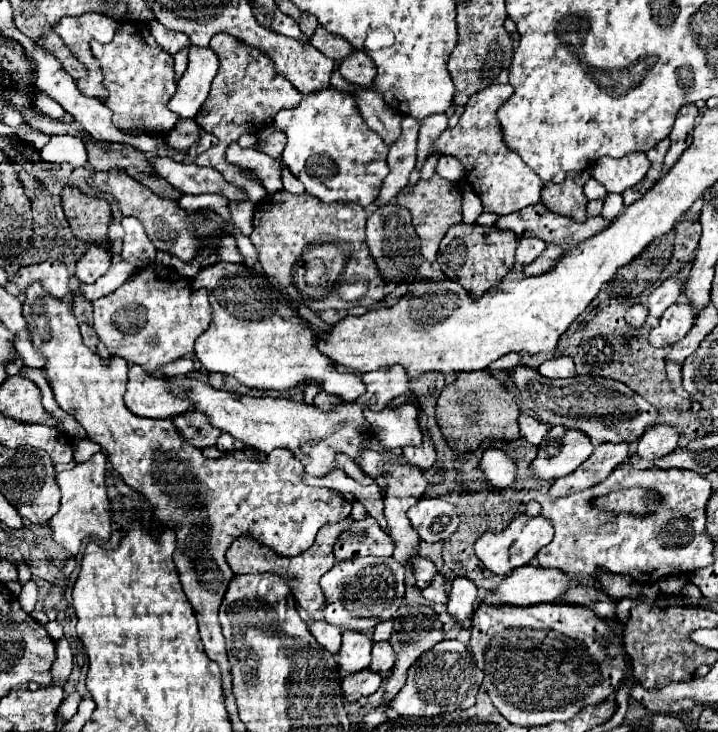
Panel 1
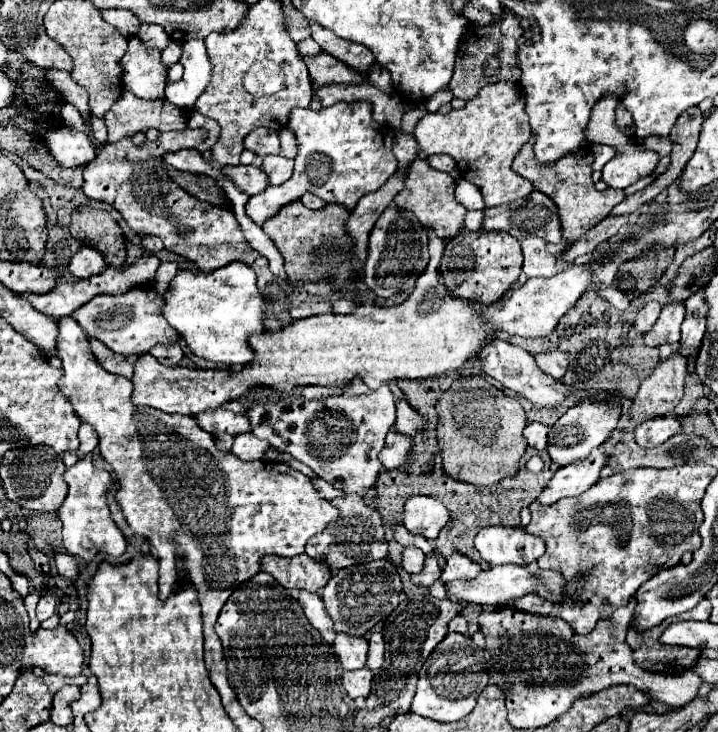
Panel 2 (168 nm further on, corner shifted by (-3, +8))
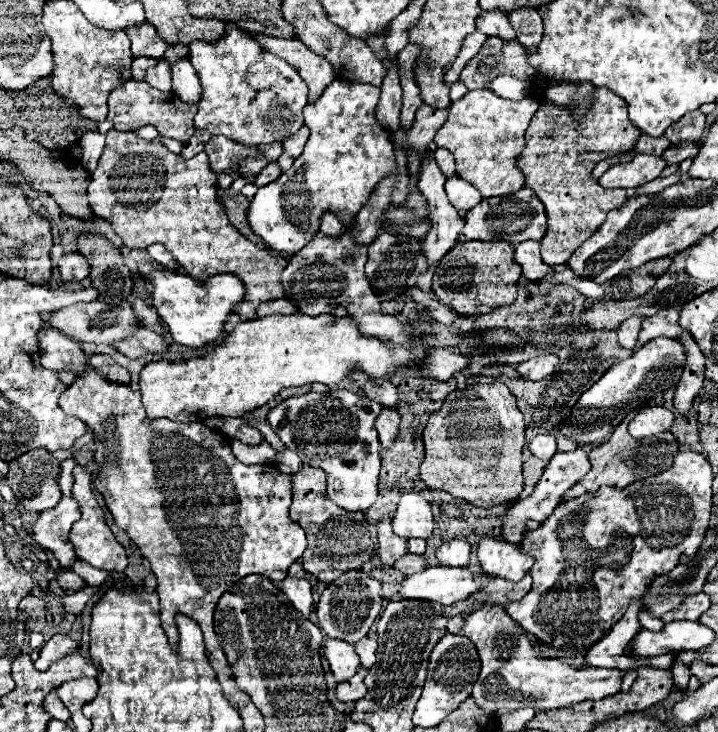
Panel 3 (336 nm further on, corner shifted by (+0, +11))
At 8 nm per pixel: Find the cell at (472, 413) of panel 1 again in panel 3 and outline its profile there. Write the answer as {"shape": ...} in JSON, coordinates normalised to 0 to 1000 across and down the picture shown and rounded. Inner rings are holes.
{"shape":[[[698,522],[689,525],[659,525],[648,533],[634,533],[617,549],[617,557],[603,563],[592,587],[592,628],[586,634],[586,656],[600,669],[620,669],[628,678],[648,683],[664,694],[687,694],[723,683],[728,672],[728,609],[731,609],[731,579],[728,566],[717,552],[717,541]]]}

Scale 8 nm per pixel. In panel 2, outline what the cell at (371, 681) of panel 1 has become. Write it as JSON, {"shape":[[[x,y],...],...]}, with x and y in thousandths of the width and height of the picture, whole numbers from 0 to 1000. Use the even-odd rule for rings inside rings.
{"shape":[[[513,911],[482,917],[476,922],[476,936],[485,947],[485,952],[513,952],[515,949],[515,933],[518,933],[518,917]]]}

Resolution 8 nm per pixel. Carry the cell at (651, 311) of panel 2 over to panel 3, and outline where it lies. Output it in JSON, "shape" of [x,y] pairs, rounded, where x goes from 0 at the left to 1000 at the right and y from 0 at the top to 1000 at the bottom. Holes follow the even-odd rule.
{"shape":[[[870,437],[862,451],[859,451],[859,464],[868,475],[873,478],[882,478],[887,473],[887,456],[890,456],[890,448],[893,448],[893,437]]]}

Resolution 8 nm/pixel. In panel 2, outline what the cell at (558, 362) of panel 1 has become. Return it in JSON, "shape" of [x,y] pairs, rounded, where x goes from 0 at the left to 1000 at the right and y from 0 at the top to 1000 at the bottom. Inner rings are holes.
{"shape":[[[772,480],[772,482],[749,482],[747,488],[749,501],[760,510],[769,512],[772,518],[783,518],[791,507],[791,496],[794,496],[794,482],[788,480]]]}

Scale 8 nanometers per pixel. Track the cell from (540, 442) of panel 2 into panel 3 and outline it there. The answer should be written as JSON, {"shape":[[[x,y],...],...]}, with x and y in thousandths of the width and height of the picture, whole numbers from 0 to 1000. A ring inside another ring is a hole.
{"shape":[[[751,593],[740,601],[737,607],[737,617],[742,623],[748,623],[751,628],[767,628],[767,623],[776,617],[776,604],[773,604],[773,596],[767,593]]]}

